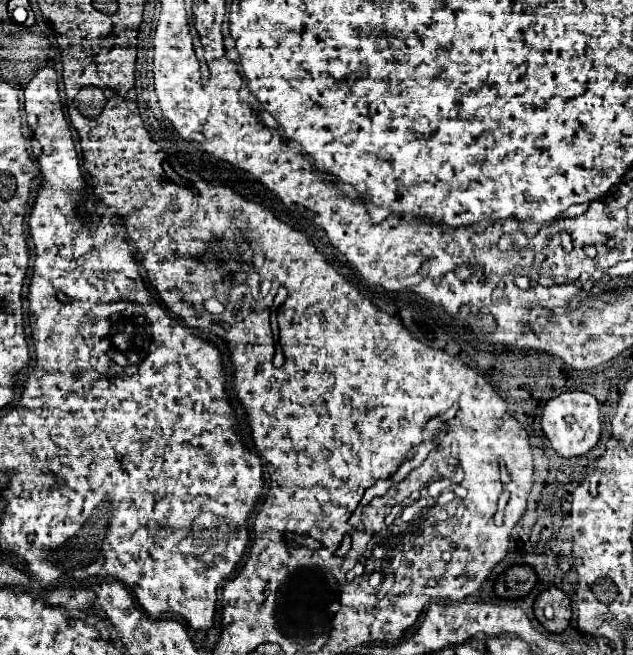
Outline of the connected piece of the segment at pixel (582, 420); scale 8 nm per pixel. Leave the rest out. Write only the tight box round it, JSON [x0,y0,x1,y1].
[541,392,601,458]

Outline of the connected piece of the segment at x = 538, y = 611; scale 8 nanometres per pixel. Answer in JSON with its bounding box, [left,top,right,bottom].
[533,586,571,634]

